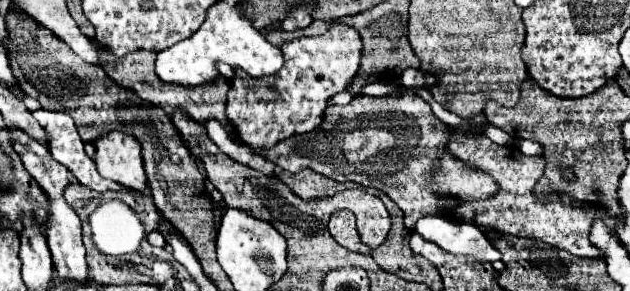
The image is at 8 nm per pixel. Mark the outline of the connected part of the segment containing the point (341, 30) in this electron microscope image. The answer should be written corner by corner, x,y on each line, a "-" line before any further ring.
335,21
319,37
301,37
301,39
285,41
281,45
281,51
283,51
285,63
273,75
265,75
265,77
255,79
251,75
247,75
243,69
233,67
233,79
229,81
225,119
233,125
233,129
237,133
237,139
247,147
267,151
267,149
275,147
277,143
289,139
291,135
315,131
323,123
327,101
343,89
343,81
353,81
355,79
355,75
359,71
359,65
361,65
363,43
361,43
361,35
355,27

